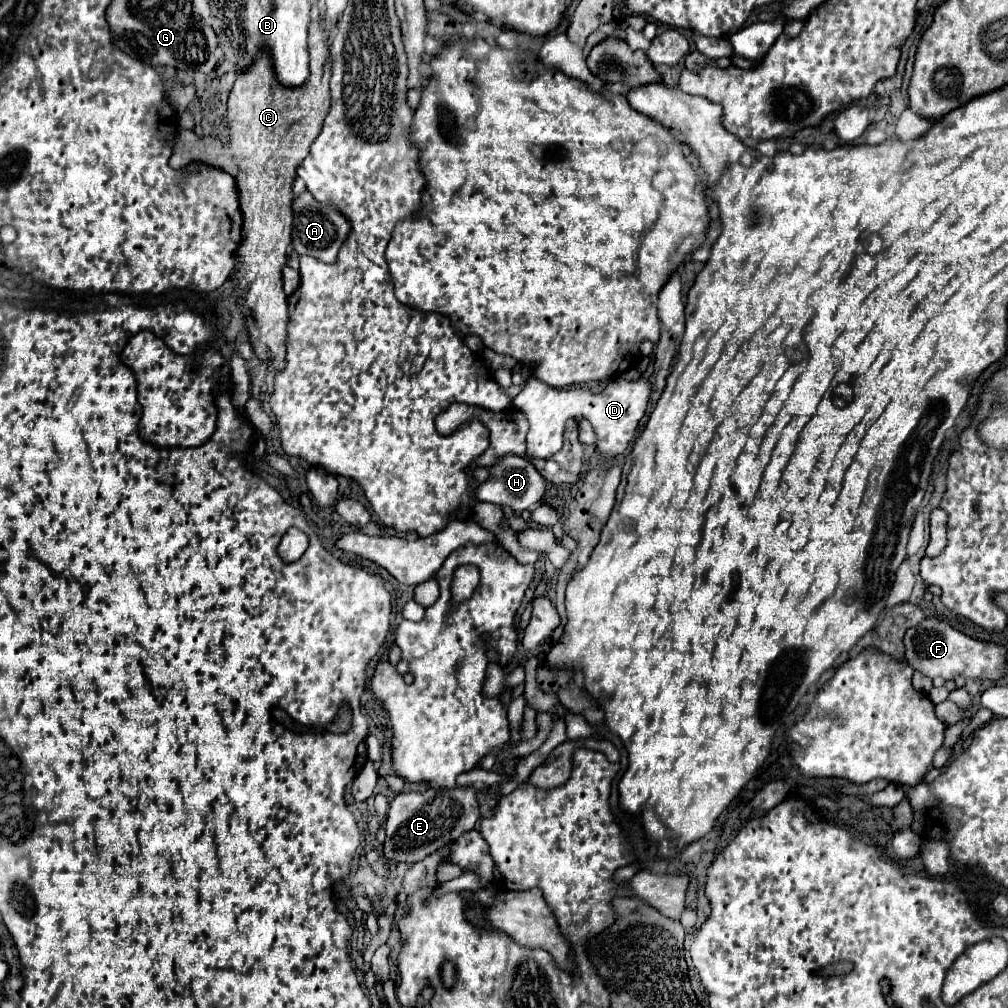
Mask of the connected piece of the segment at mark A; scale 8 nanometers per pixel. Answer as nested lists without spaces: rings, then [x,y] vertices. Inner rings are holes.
[[[309,192],[295,198],[293,202],[293,248],[297,254],[309,254],[323,262],[335,262],[337,252],[349,234],[349,228],[351,228],[349,222],[343,220],[343,216],[337,210],[319,204],[317,200],[313,200]]]

